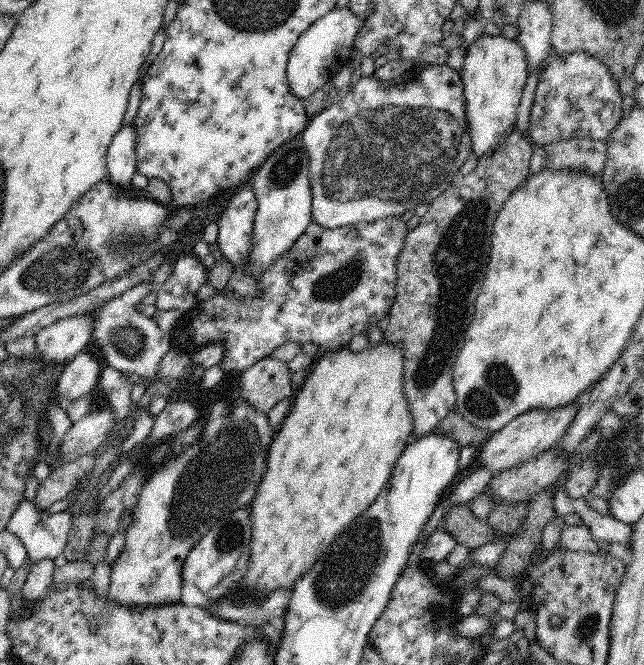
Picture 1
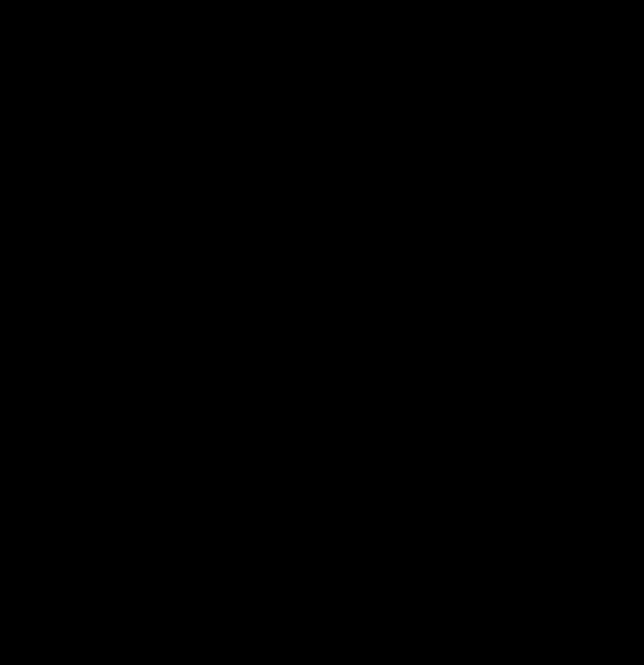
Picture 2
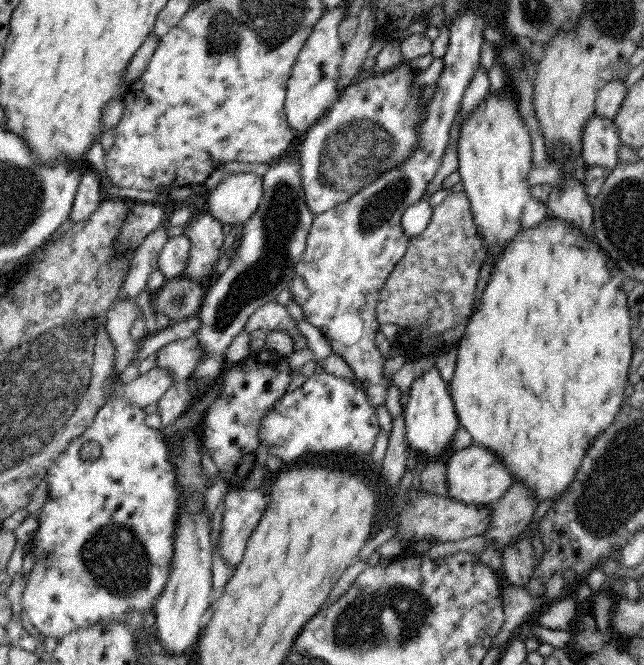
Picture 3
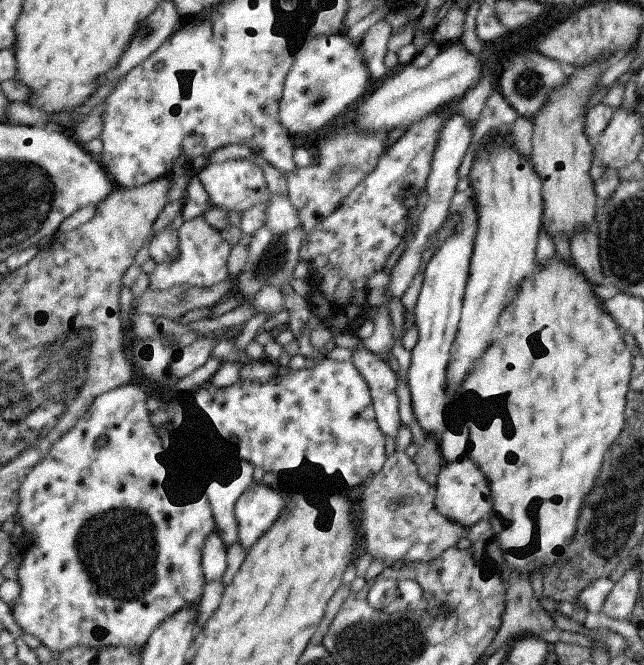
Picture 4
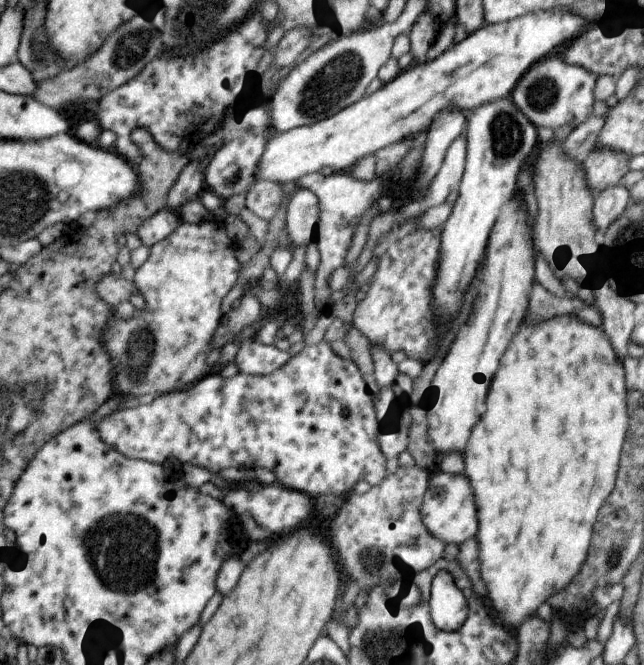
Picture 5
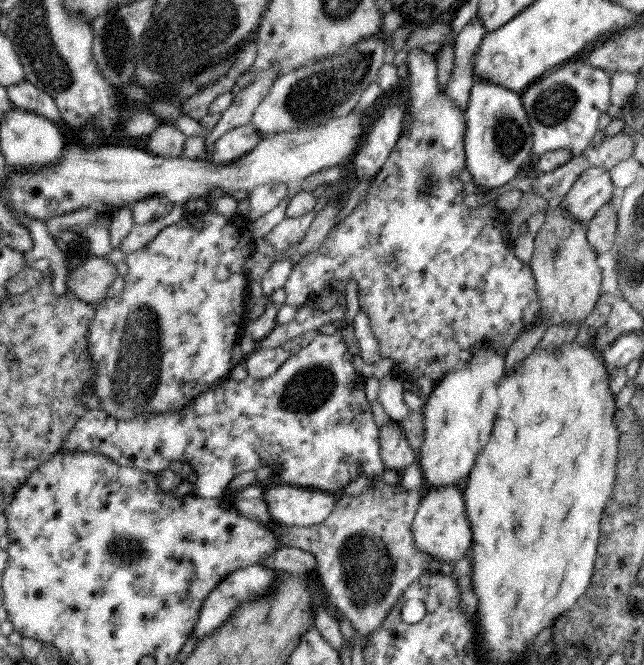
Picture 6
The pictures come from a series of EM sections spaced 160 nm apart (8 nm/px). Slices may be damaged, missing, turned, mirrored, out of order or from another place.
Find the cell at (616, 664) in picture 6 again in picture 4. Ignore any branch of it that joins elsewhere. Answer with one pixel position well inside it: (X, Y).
(619, 606)

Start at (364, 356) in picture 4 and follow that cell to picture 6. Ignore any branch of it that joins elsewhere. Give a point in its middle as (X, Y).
(396, 456)

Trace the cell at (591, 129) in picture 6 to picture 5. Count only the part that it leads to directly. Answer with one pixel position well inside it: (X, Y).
(552, 93)

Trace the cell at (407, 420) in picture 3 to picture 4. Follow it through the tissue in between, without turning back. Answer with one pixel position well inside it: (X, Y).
(437, 311)

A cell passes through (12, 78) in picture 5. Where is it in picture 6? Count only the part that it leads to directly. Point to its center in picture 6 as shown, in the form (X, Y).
(26, 97)

